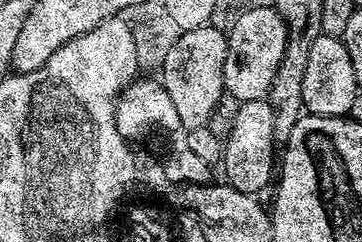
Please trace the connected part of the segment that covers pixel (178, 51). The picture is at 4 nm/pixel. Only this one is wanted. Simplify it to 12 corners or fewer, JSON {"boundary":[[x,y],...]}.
{"boundary":[[182,31],[161,83],[184,131],[207,125],[225,92],[226,33]]}

